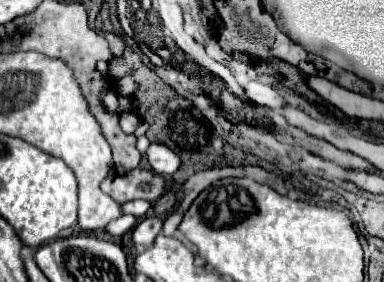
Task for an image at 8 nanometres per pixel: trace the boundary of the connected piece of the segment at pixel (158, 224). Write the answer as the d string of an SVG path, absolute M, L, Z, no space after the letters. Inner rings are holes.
M146 216L144 220L140 220L136 224L136 228L132 232L132 240L134 240L134 244L148 248L154 242L154 238L160 234L160 230L162 230L162 220L156 216Z

